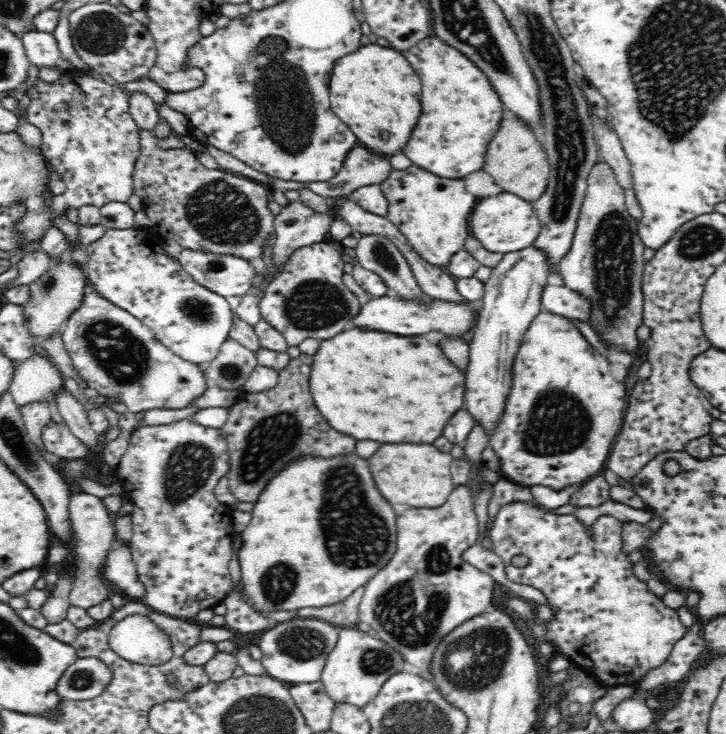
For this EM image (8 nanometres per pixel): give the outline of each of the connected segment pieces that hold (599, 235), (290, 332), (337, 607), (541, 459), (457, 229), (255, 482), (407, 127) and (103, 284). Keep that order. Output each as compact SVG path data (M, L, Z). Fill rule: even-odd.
M594 164L574 230L570 252L560 260L560 282L590 301L590 324L608 347L626 345L631 354L642 346L636 329L643 324L643 270L645 244L638 235L637 220L624 205L624 189L609 164Z
M322 241L296 249L285 261L283 267L268 284L259 302L261 320L273 326L286 339L288 346L298 346L306 338L328 340L336 333L349 328L352 318L361 310L358 297L345 285L343 245L338 241Z
M358 588L352 596L348 596L346 600L342 600L342 602L338 602L338 604L301 608L297 611L297 616L294 618L318 619L337 626L355 626L359 620L358 604L360 604L362 592L364 592L364 590Z
M550 311L538 313L530 323L512 366L512 386L504 404L504 414L490 435L489 447L500 460L500 471L520 486L548 486L564 489L584 484L602 473L623 426L626 410L626 387L610 373L610 362L594 352L588 340L565 316Z
M413 164L405 170L393 169L388 178L378 185L388 199L388 220L394 223L394 226L412 245L412 251L416 251L424 261L444 269L450 257L456 252L460 252L460 249L464 249L466 239L470 235L469 217L479 199L468 192L464 178L447 179Z
M290 358L288 366L278 371L278 384L274 388L264 390L264 392L241 393L237 402L228 408L227 418L228 421L221 428L229 453L230 470L228 470L227 479L230 491L238 502L255 503L272 477L300 456L332 458L338 454L348 454L356 446L356 440L332 430L328 422L322 418L310 393L310 366L297 358Z
M377 43L360 46L358 52L334 64L330 90L332 110L351 128L361 146L386 158L406 146L418 124L422 88L420 78L400 51Z
M108 229L98 240L88 244L87 281L100 295L136 316L154 331L156 338L172 352L188 362L204 366L212 362L220 347L228 340L232 326L232 308L223 296L198 284L178 259L172 259L164 247L154 244L150 234L135 229Z

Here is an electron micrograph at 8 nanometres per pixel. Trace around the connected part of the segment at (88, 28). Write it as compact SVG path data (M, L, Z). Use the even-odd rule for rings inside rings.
M90 2L74 10L67 19L67 31L89 68L100 75L107 74L119 84L146 78L157 57L155 40L147 27L107 3Z

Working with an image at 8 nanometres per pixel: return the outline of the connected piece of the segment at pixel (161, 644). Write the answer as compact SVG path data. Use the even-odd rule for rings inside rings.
M132 614L117 622L110 631L109 645L120 657L136 664L156 666L172 658L168 634L142 614Z

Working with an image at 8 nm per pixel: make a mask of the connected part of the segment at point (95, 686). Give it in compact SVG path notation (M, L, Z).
M77 658L60 677L55 691L60 701L91 700L102 694L112 680L112 671L97 658Z

